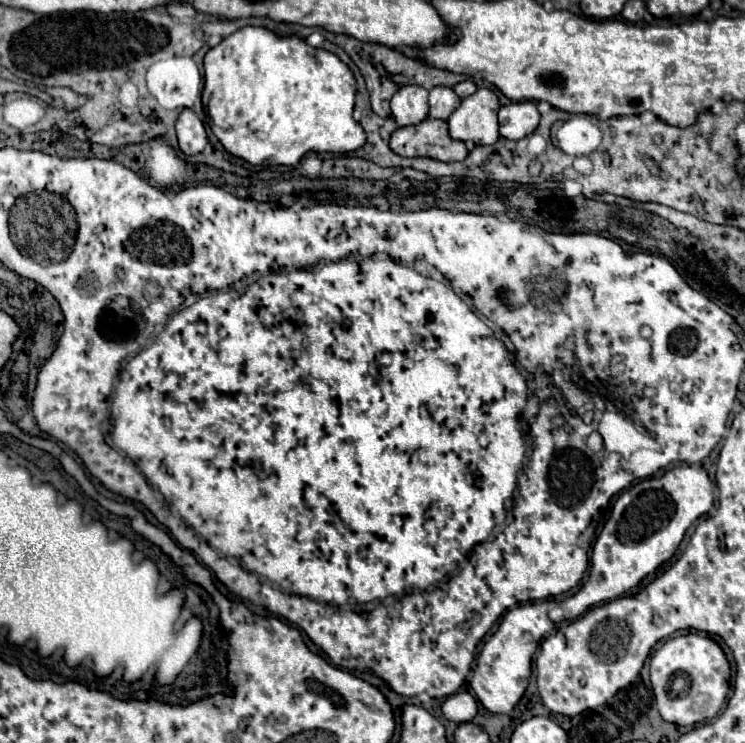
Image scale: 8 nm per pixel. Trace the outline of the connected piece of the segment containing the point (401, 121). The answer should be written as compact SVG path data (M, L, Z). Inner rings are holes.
M403 86L391 98L391 112L399 126L419 124L427 118L429 92L423 86Z

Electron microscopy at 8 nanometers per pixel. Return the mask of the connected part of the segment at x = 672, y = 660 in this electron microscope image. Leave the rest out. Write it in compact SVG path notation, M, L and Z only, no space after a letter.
M689 633L667 640L651 656L651 686L659 714L675 726L693 726L717 716L729 692L729 662L715 640L698 633Z

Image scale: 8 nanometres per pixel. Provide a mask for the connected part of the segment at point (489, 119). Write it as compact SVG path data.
M479 88L475 94L461 100L461 106L449 116L449 136L477 146L495 144L499 138L497 110L497 96L489 88Z

